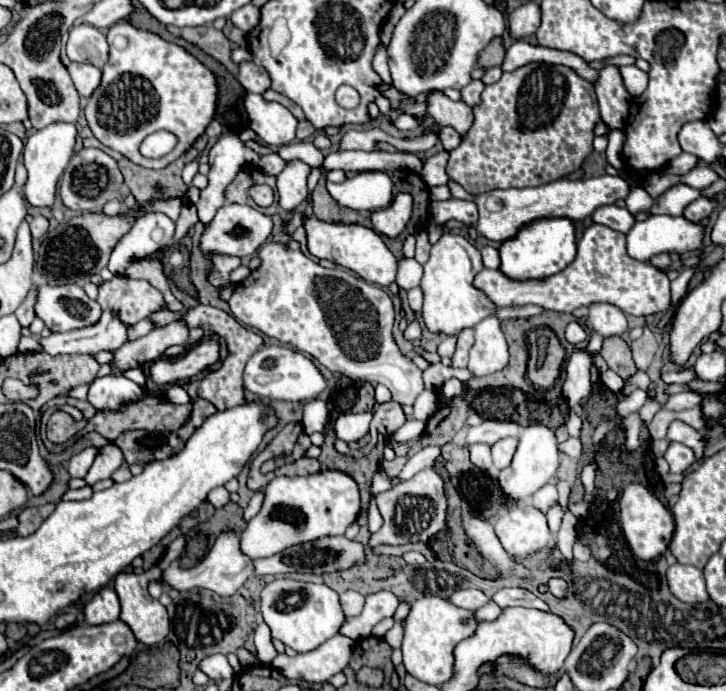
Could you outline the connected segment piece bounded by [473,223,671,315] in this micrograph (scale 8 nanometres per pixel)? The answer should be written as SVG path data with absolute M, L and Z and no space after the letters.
M597 223L587 227L583 233L577 243L577 257L565 271L543 281L513 281L501 271L483 269L475 275L473 285L483 291L495 307L535 303L545 309L571 313L577 307L589 307L591 303L611 303L629 315L653 315L657 311L667 311L671 305L667 275L651 263L641 263L629 257L625 235Z

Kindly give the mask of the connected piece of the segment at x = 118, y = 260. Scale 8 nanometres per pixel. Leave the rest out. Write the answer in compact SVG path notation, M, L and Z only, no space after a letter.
M145 213L135 219L129 233L115 245L107 269L113 275L125 275L127 265L133 259L143 259L161 247L173 243L175 223L165 213Z

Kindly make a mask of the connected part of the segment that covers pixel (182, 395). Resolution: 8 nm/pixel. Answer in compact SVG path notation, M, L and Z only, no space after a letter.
M171 385L171 387L167 387L167 399L169 399L171 403L189 403L189 401L191 401L189 393L187 393L181 385Z

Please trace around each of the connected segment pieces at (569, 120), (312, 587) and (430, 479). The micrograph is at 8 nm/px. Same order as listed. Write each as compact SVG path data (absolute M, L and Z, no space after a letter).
M537 63L531 69L523 65L513 71L503 71L497 83L483 89L481 103L473 107L473 125L461 139L461 145L451 151L447 175L457 181L467 193L481 195L491 189L545 185L577 171L583 159L593 151L593 131L599 123L595 87L581 83L583 81L571 69L561 65Z
M273 579L263 587L259 603L261 603L263 621L271 629L271 637L279 639L283 645L299 653L313 651L319 645L323 645L323 641L339 633L345 621L345 613L339 605L337 591L333 591L327 585L303 583L293 579Z
M423 469L409 481L397 483L391 491L379 493L375 497L375 501L377 501L377 509L379 509L381 517L383 517L383 525L371 537L369 547L429 541L435 533L445 529L447 499L445 499L445 491L443 491L443 479L433 469Z

